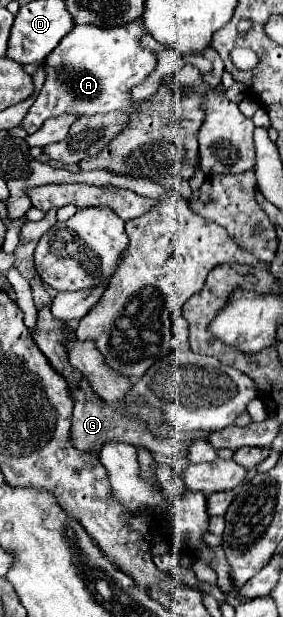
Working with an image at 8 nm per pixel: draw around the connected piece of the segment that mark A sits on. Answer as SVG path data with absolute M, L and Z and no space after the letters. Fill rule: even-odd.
M142 18L114 28L98 28L94 24L74 26L46 58L46 82L22 120L22 128L34 134L44 120L62 114L92 116L116 110L126 112L132 104L130 90L142 84L158 64L156 54L142 48L144 34Z

